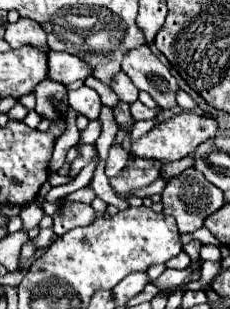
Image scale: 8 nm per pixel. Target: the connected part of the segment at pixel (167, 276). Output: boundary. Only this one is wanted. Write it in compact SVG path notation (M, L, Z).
M194 262L194 264L190 264L188 268L184 268L184 270L164 270L162 272L162 276L158 276L158 280L154 282L160 290L168 290L168 288L172 288L172 286L180 286L180 284L184 284L186 282L186 278L190 278L192 274L200 274L200 270L202 270L202 262Z

